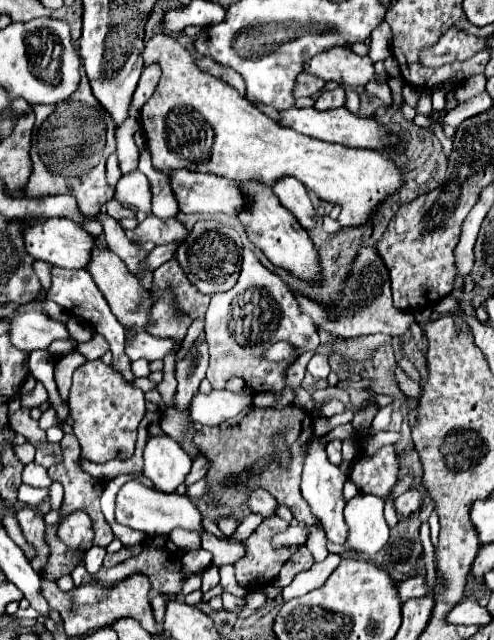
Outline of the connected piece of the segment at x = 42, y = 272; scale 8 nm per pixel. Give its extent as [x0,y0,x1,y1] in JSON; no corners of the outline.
[33,261,51,289]

